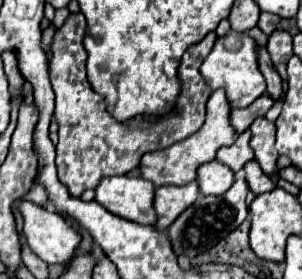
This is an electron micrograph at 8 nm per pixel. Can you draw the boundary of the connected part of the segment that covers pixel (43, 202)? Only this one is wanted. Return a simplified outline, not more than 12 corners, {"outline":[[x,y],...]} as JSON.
{"outline":[[35,180],[31,190],[19,198],[39,204],[41,208],[49,206],[47,190]]}

